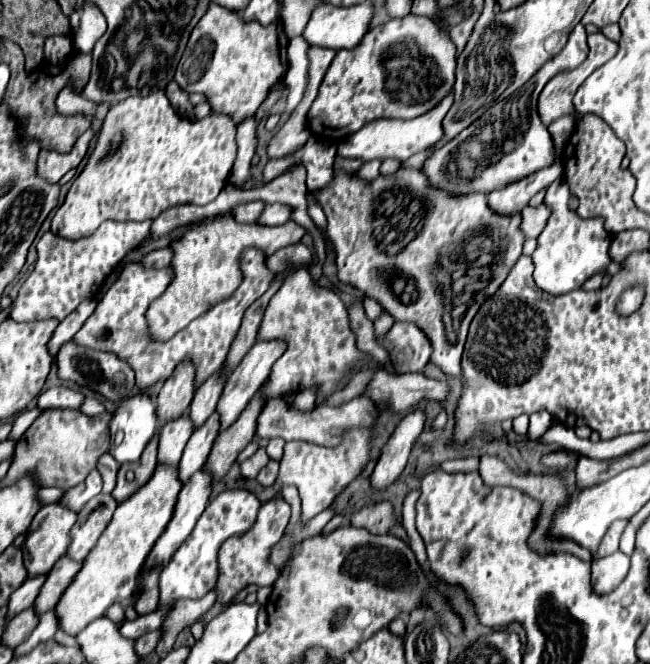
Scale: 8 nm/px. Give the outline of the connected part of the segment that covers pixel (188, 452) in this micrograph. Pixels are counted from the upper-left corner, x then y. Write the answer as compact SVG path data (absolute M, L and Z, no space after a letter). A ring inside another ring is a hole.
M213 412L205 420L205 424L193 432L193 436L185 446L183 458L179 462L179 476L183 482L187 480L187 476L191 476L191 472L197 472L205 464L213 448L213 442L217 440L217 434L219 434L219 414Z

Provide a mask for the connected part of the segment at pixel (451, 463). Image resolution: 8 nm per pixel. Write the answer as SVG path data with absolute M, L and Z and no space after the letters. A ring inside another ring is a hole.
M467 456L467 458L455 458L455 460L445 460L441 464L445 472L471 472L479 468L479 456Z

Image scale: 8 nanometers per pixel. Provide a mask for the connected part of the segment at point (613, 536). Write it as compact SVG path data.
M617 520L615 524L611 524L611 530L605 532L601 544L597 546L599 550L593 554L593 560L605 558L605 556L609 556L609 554L613 554L613 552L619 550L619 538L621 538L625 526L627 526L627 520Z

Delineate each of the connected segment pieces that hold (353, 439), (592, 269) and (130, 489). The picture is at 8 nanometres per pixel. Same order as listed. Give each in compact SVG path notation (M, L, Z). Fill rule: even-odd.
M353 428L347 430L339 446L325 448L311 442L287 442L285 454L281 460L281 470L277 482L295 484L301 496L301 522L309 522L325 508L333 504L333 500L355 480L361 476L365 464L369 462L369 452L373 448L375 428Z
M563 178L555 180L547 188L545 204L553 210L553 214L551 214L545 230L537 238L539 244L533 254L533 262L535 262L533 278L535 278L537 288L541 288L543 292L561 296L561 294L581 288L581 284L587 278L591 278L593 274L597 274L611 262L611 258L609 258L611 238L603 228L603 220L579 220L579 216L569 210L569 206L567 206L569 204L569 186Z
M159 432L151 438L147 448L143 450L143 456L137 462L121 464L119 474L117 474L117 486L113 490L115 500L123 502L151 478L151 474L157 466L157 442L159 442Z

